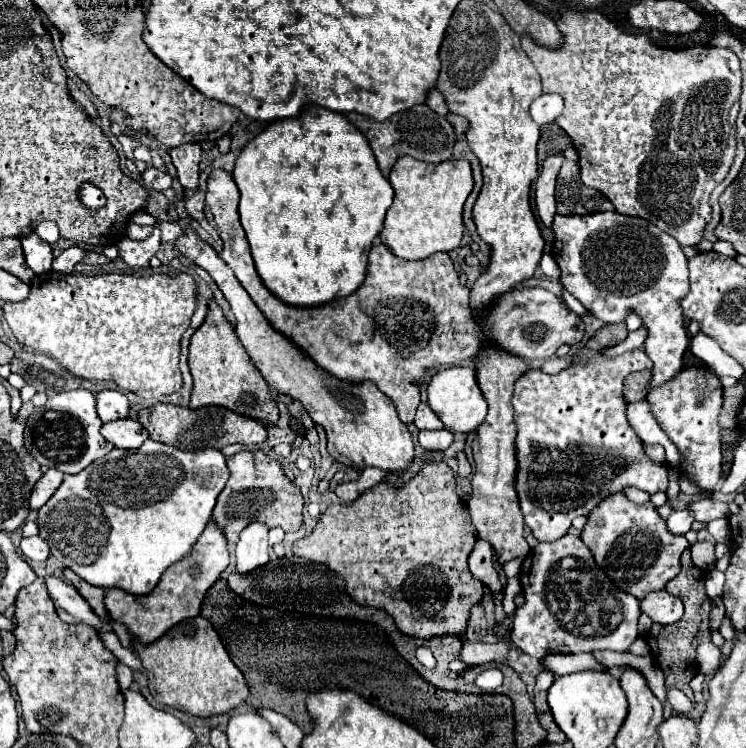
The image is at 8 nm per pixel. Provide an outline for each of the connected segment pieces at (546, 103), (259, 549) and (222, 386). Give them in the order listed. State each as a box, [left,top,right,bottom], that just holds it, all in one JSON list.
[[530,93,564,125],[236,523,268,575],[190,303,278,425]]

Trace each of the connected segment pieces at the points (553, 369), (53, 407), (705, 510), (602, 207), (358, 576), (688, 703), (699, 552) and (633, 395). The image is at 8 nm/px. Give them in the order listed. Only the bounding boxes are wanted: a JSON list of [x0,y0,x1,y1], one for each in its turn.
[[540,357,572,373],[24,389,114,473],[688,499,730,523],[556,159,614,215],[296,463,484,639],[668,689,696,715],[690,543,716,571],[624,373,650,403]]

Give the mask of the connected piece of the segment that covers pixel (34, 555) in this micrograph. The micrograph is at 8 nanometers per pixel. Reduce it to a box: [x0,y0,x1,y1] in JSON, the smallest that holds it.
[20,535,48,561]

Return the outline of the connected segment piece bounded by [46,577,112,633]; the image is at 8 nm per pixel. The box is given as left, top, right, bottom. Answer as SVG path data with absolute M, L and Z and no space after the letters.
M48 577L46 579L50 597L54 599L54 607L56 613L62 621L66 623L84 623L94 627L96 631L112 631L112 625L106 623L106 619L100 619L92 607L86 603L86 599L82 599L82 595L78 595L78 591L70 585L64 583L58 577Z

